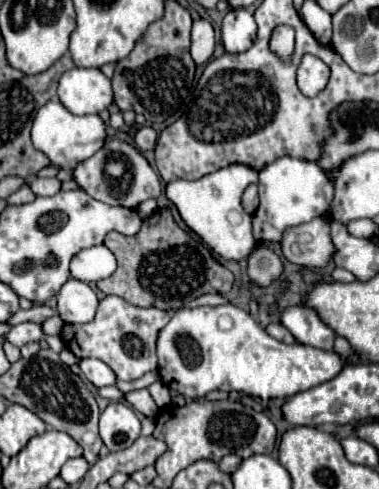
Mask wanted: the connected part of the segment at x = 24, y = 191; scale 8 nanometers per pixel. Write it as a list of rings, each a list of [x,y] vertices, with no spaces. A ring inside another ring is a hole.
[[[25,184],[25,186],[19,188],[15,194],[11,194],[11,198],[7,198],[7,202],[9,202],[9,204],[15,204],[15,206],[31,202],[31,188]]]

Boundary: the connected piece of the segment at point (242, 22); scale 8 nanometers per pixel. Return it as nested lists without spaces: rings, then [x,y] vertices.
[[[245,8],[229,10],[221,24],[221,42],[225,52],[241,54],[253,46],[257,38],[257,24],[251,12]]]

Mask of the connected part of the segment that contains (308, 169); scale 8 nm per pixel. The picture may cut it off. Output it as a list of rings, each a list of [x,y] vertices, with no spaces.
[[[291,156],[277,158],[259,170],[259,208],[253,214],[253,236],[261,244],[281,242],[287,228],[311,222],[317,216],[327,216],[333,206],[333,182],[317,166],[317,162]]]

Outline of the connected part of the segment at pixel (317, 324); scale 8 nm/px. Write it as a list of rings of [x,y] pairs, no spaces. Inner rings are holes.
[[[297,304],[287,308],[281,314],[281,324],[295,336],[299,344],[321,348],[321,350],[331,350],[335,334],[331,328],[327,328],[321,318],[315,314],[315,310]]]

